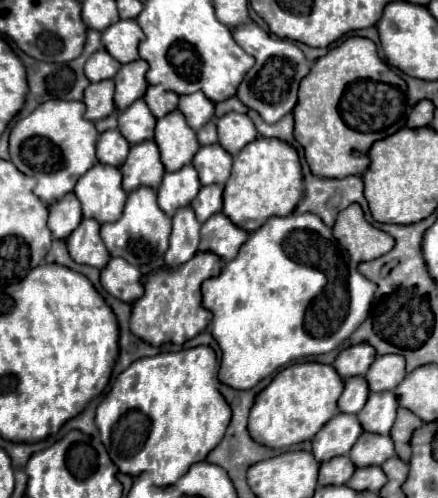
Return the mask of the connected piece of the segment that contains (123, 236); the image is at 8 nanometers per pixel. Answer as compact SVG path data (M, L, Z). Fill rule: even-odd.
M140 186L134 192L130 192L120 220L106 222L100 228L100 236L110 256L120 256L136 266L162 258L170 246L168 242L170 232L172 232L172 218L160 210L160 206L156 204L156 192L150 186Z

